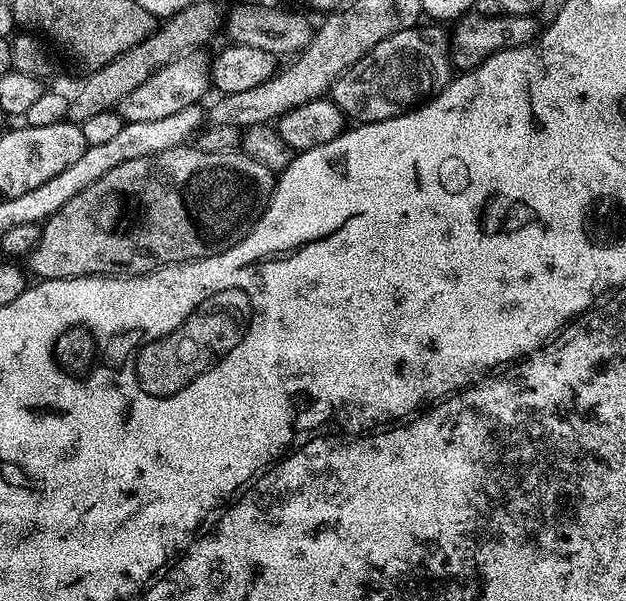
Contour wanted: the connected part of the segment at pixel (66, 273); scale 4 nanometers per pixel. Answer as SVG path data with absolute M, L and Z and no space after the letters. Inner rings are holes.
M184 144L153 156L141 156L141 160L125 160L113 172L105 172L101 180L89 184L85 192L77 192L65 208L42 223L39 244L29 256L30 273L39 280L134 276L160 266L217 256L236 246L255 227L255 221L267 211L276 181L276 171L238 149L205 152L195 144Z

